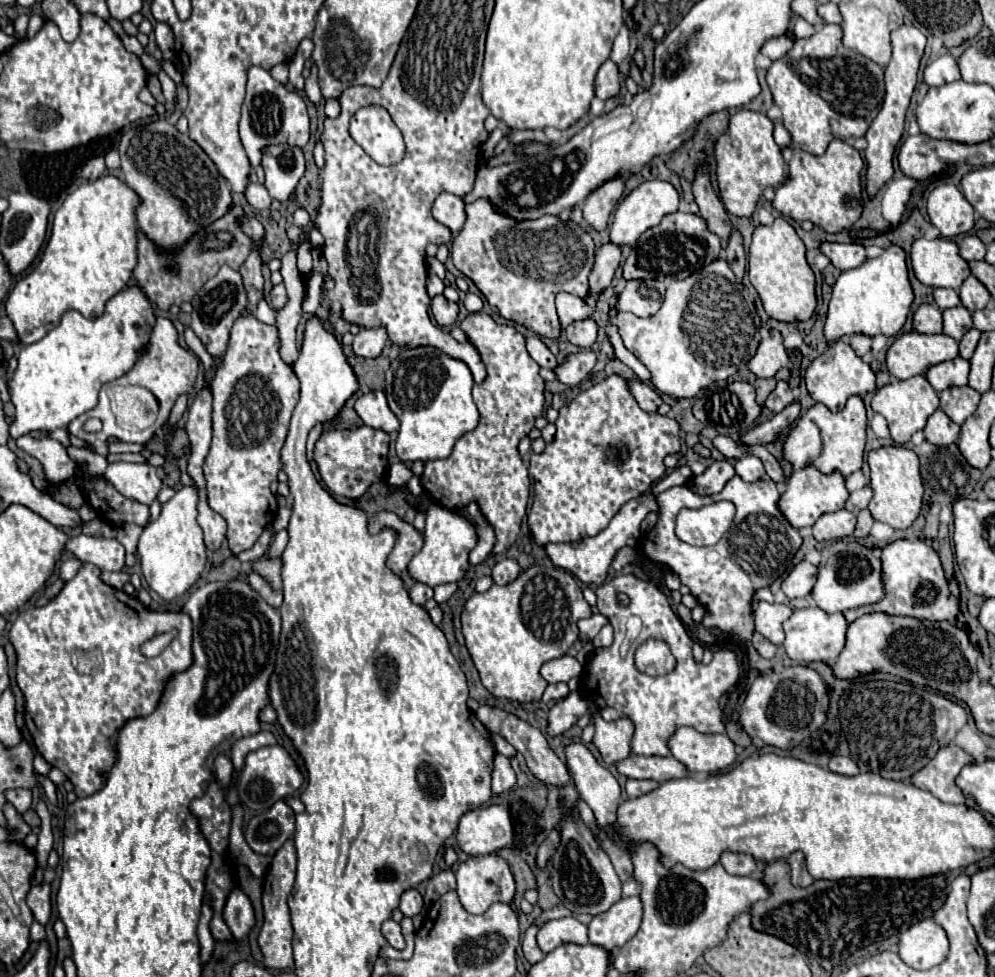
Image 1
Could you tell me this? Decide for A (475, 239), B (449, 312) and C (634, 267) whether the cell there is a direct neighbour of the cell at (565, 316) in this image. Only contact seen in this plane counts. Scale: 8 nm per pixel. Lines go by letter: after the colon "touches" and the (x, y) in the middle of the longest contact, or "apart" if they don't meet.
A: touches (556, 306)
B: apart
C: apart

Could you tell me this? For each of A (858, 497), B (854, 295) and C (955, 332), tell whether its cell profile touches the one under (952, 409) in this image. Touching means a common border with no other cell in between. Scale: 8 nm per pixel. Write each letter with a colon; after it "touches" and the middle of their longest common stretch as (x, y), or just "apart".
A: apart
B: apart
C: apart

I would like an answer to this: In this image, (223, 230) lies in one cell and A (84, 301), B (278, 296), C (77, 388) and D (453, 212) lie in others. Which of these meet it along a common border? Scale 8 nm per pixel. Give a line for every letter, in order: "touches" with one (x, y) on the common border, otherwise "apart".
A: touches (136, 253)
B: apart
C: touches (144, 292)
D: apart

